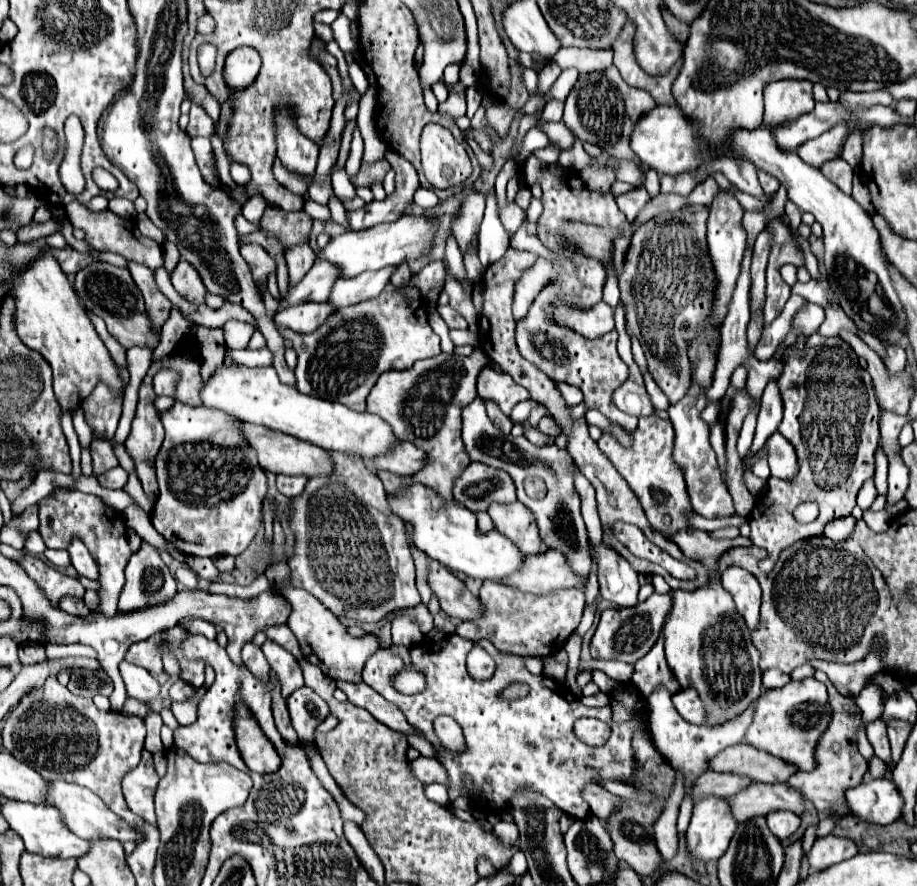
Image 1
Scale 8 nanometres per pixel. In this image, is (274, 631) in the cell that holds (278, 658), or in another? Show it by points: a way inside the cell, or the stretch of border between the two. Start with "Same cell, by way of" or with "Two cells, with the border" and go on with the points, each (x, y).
Two cells, with the border (266, 639), (280, 644), (298, 659)

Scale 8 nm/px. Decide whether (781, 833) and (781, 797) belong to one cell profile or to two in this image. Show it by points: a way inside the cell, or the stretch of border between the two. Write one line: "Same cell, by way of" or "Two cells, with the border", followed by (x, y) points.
Two cells, with the border (766, 817), (770, 813), (778, 812), (781, 810), (791, 811), (797, 814), (797, 816), (800, 816)

